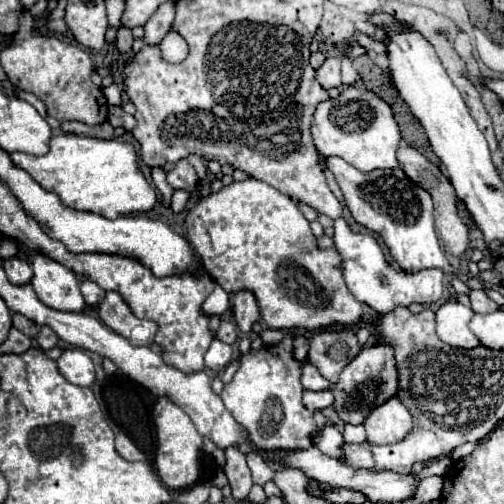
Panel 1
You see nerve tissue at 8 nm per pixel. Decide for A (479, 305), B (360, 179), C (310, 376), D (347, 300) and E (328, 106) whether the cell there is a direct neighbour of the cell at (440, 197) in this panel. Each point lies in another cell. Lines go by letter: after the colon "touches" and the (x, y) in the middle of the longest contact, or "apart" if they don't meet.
A: apart
B: touches (415, 182)
C: apart
D: apart
E: touches (396, 154)

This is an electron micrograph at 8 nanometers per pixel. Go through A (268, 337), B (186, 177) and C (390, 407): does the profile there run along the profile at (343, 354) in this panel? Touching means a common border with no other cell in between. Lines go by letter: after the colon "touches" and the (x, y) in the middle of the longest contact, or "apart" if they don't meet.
A: apart
B: apart
C: apart

